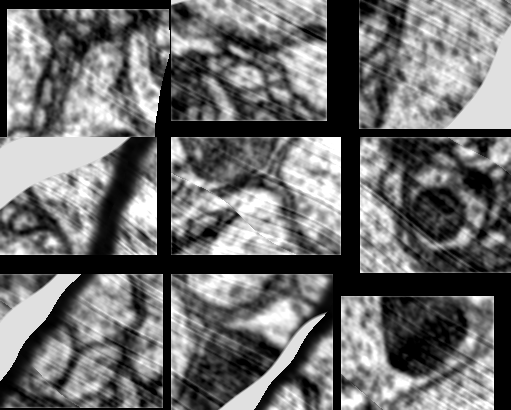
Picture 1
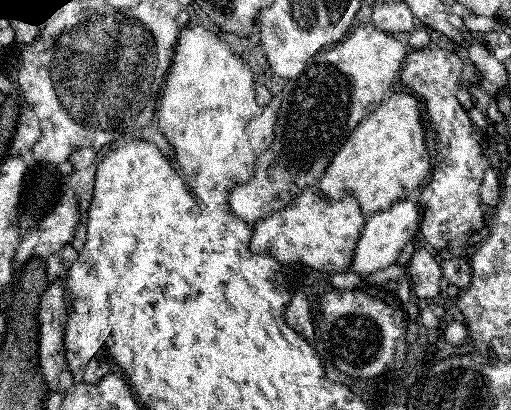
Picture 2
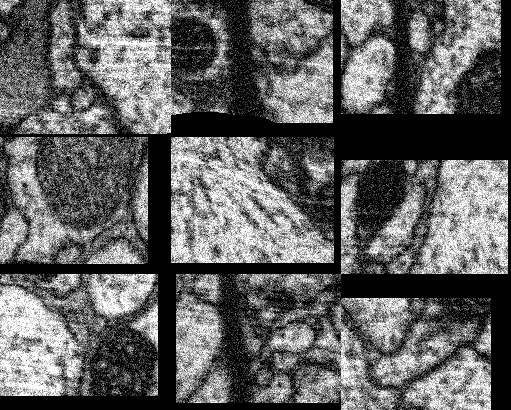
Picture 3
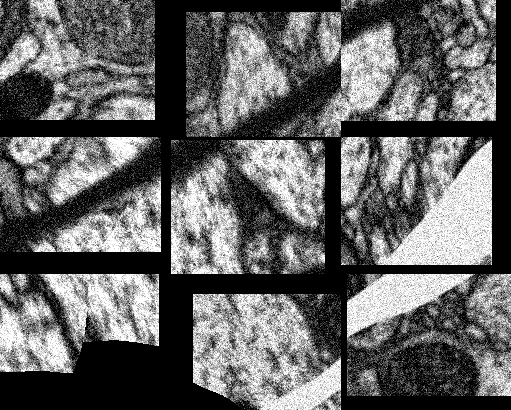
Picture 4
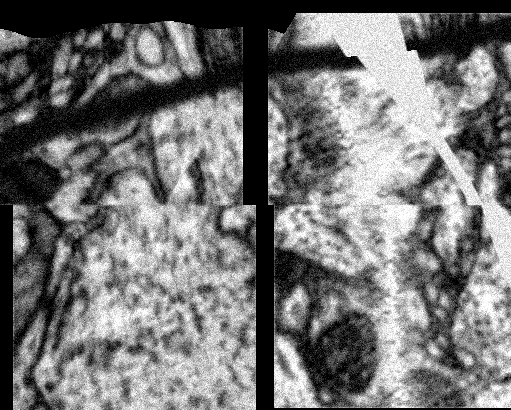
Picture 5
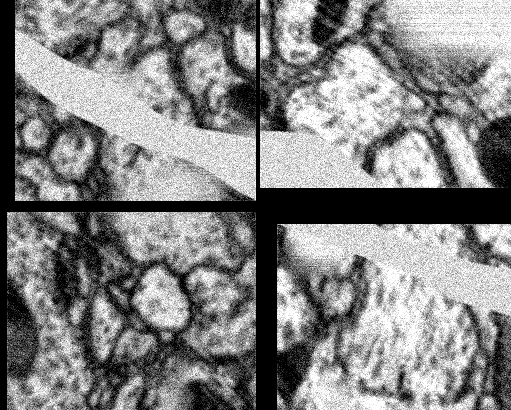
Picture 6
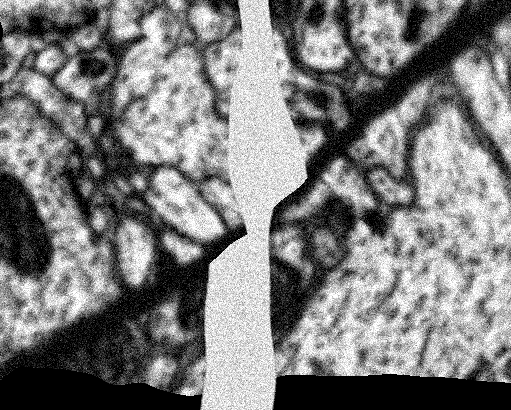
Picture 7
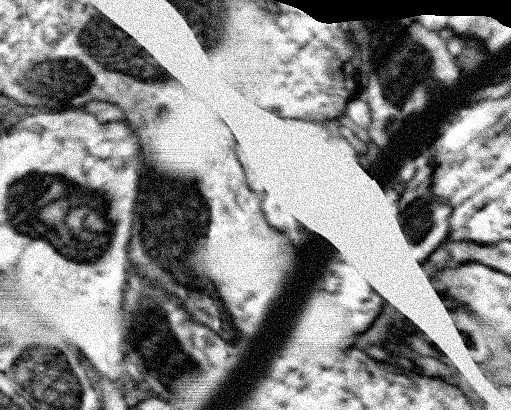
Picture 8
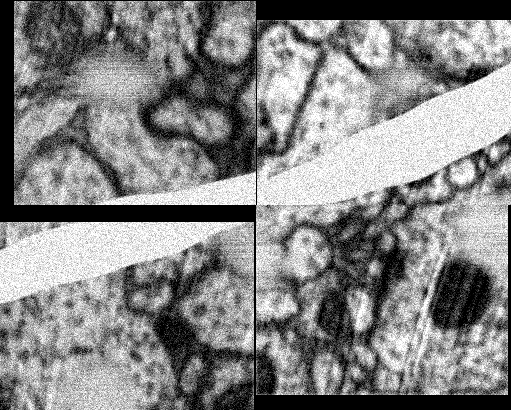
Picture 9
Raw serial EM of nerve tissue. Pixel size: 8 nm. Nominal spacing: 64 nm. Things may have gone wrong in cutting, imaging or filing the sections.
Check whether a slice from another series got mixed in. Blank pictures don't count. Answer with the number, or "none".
8

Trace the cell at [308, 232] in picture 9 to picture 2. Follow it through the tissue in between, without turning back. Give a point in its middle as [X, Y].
[386, 234]

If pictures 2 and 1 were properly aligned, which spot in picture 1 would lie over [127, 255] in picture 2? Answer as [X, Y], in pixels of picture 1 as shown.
[439, 53]

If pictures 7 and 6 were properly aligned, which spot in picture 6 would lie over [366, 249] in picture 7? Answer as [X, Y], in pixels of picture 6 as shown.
[313, 409]

